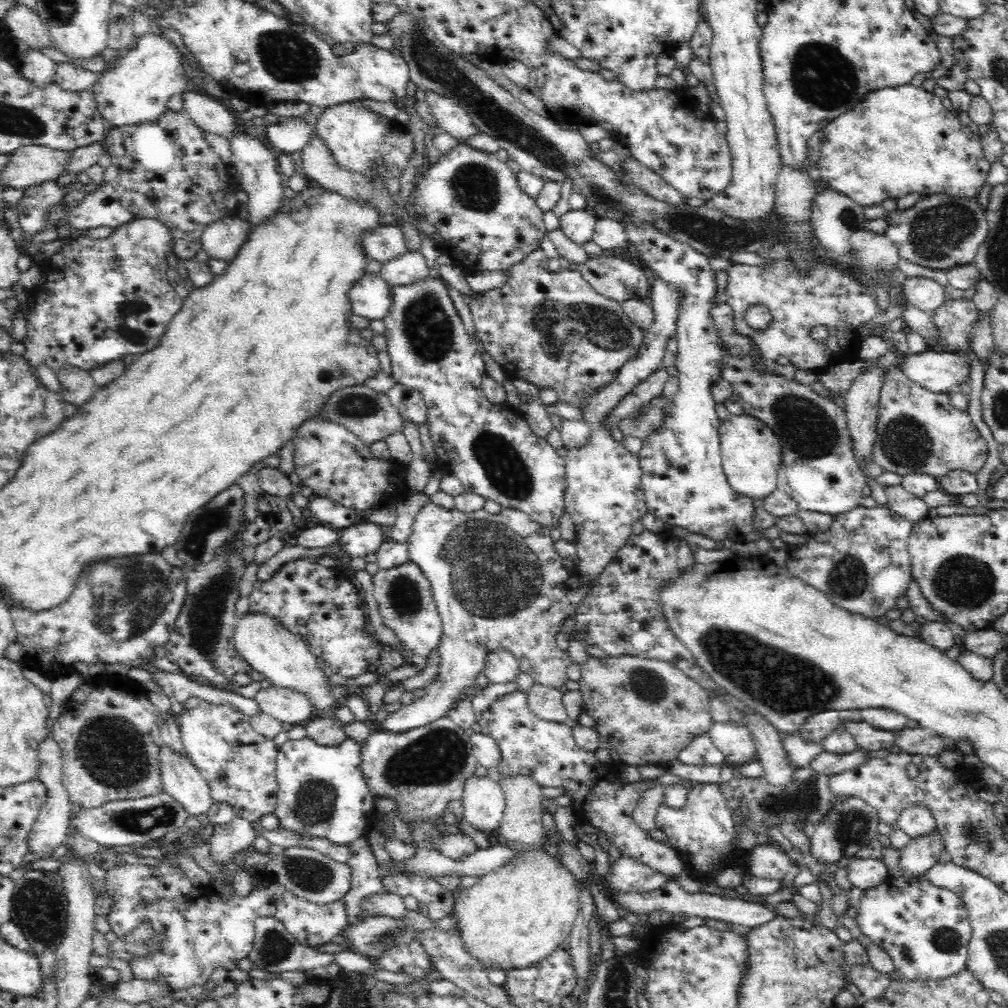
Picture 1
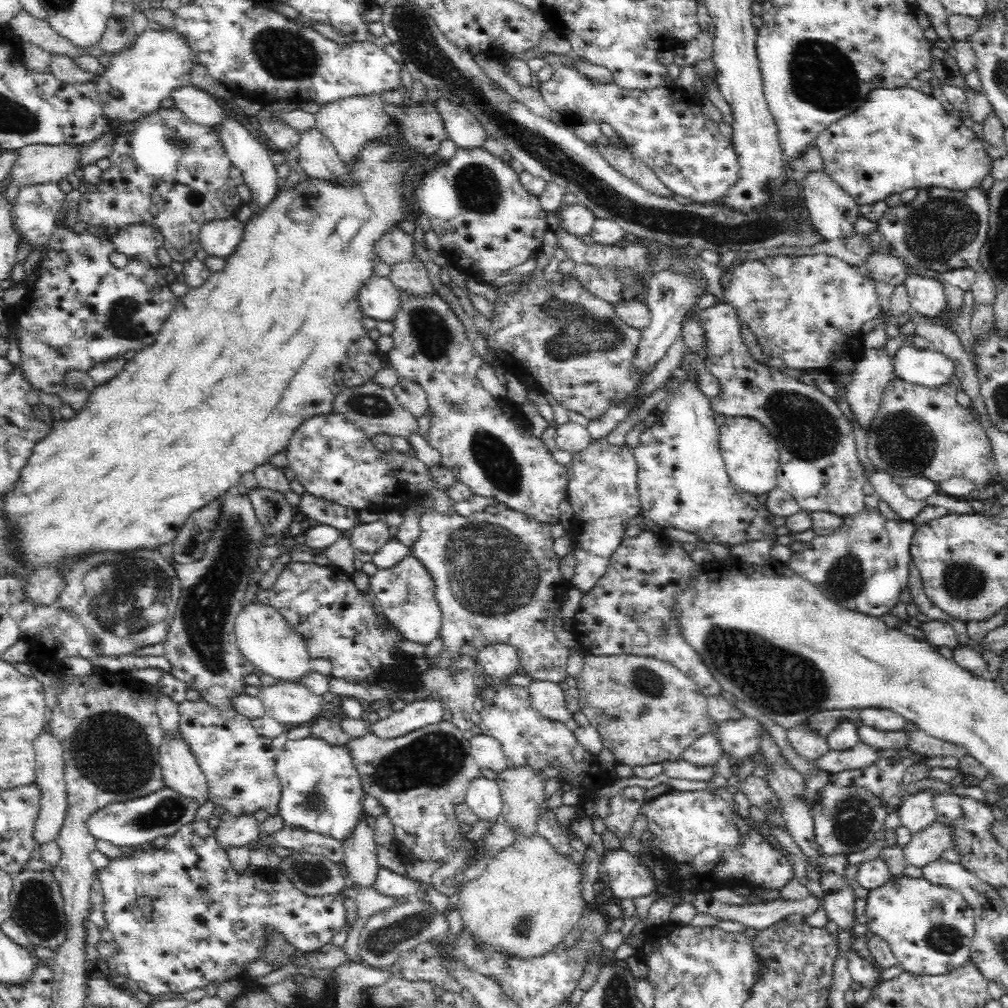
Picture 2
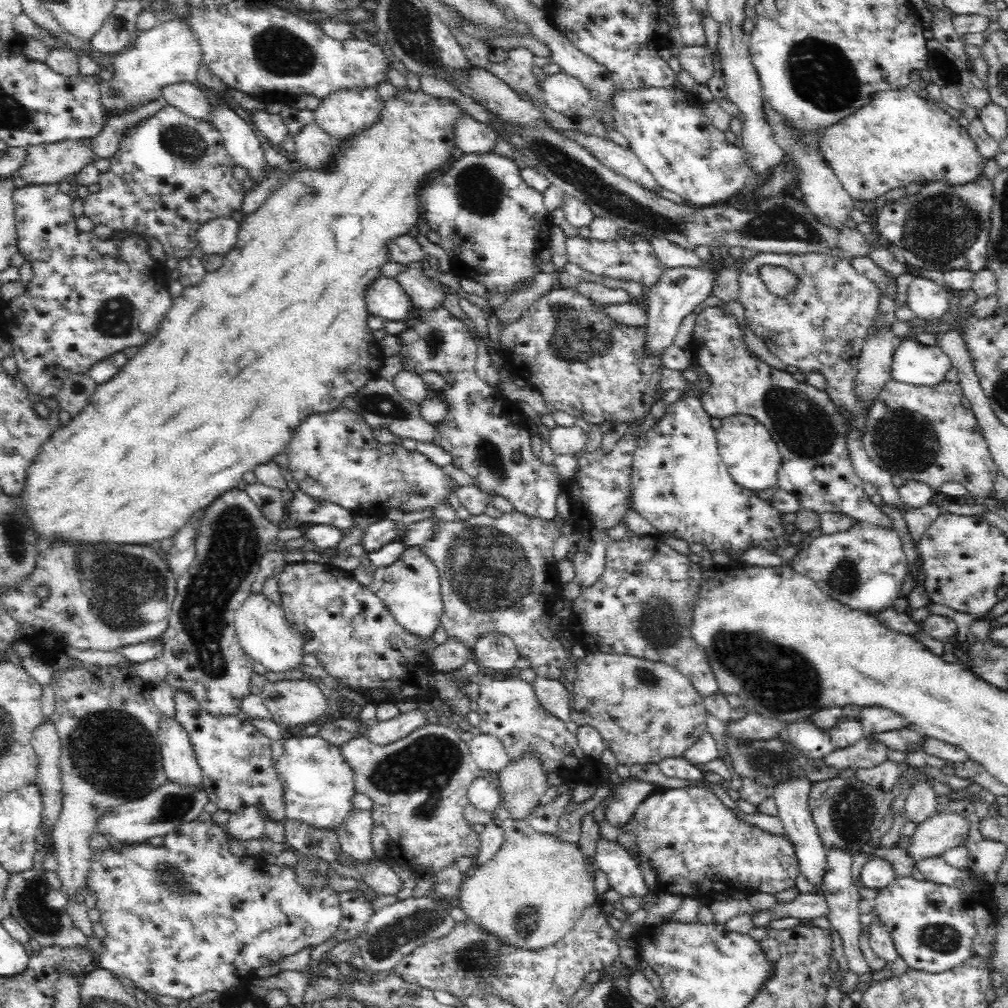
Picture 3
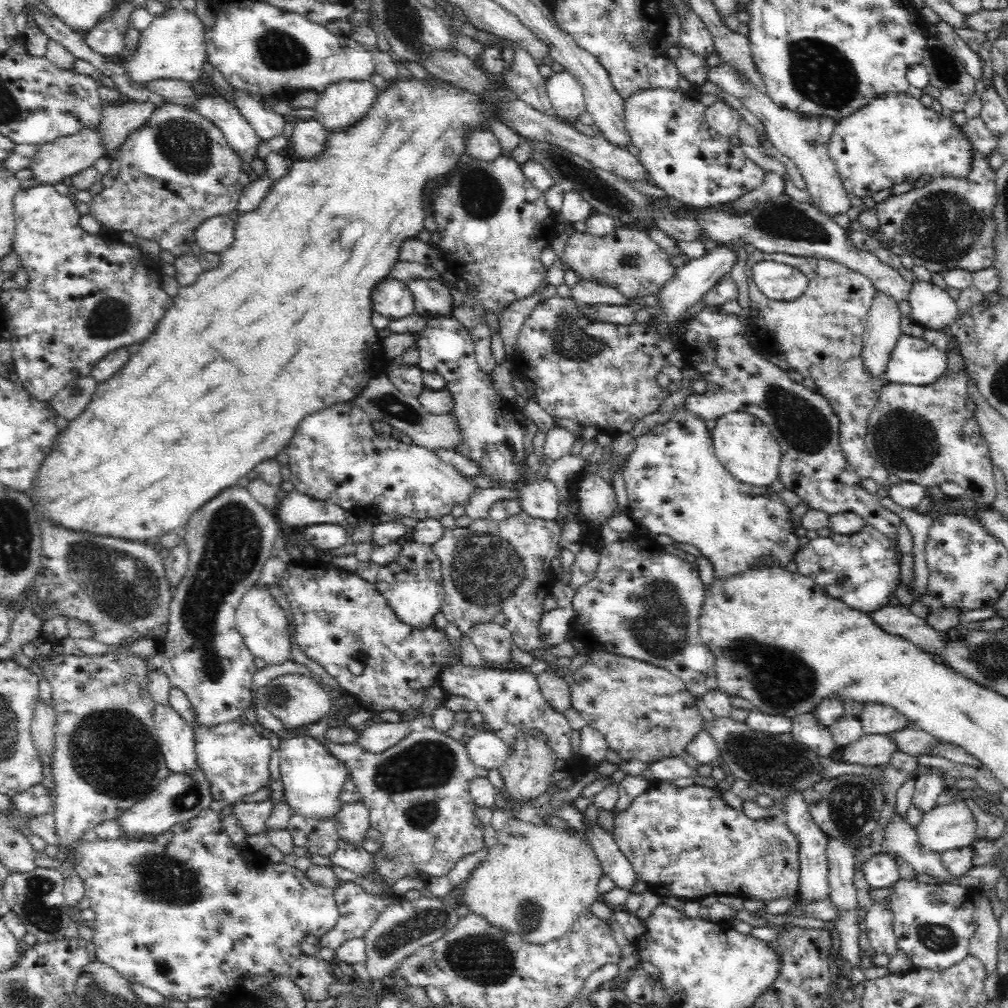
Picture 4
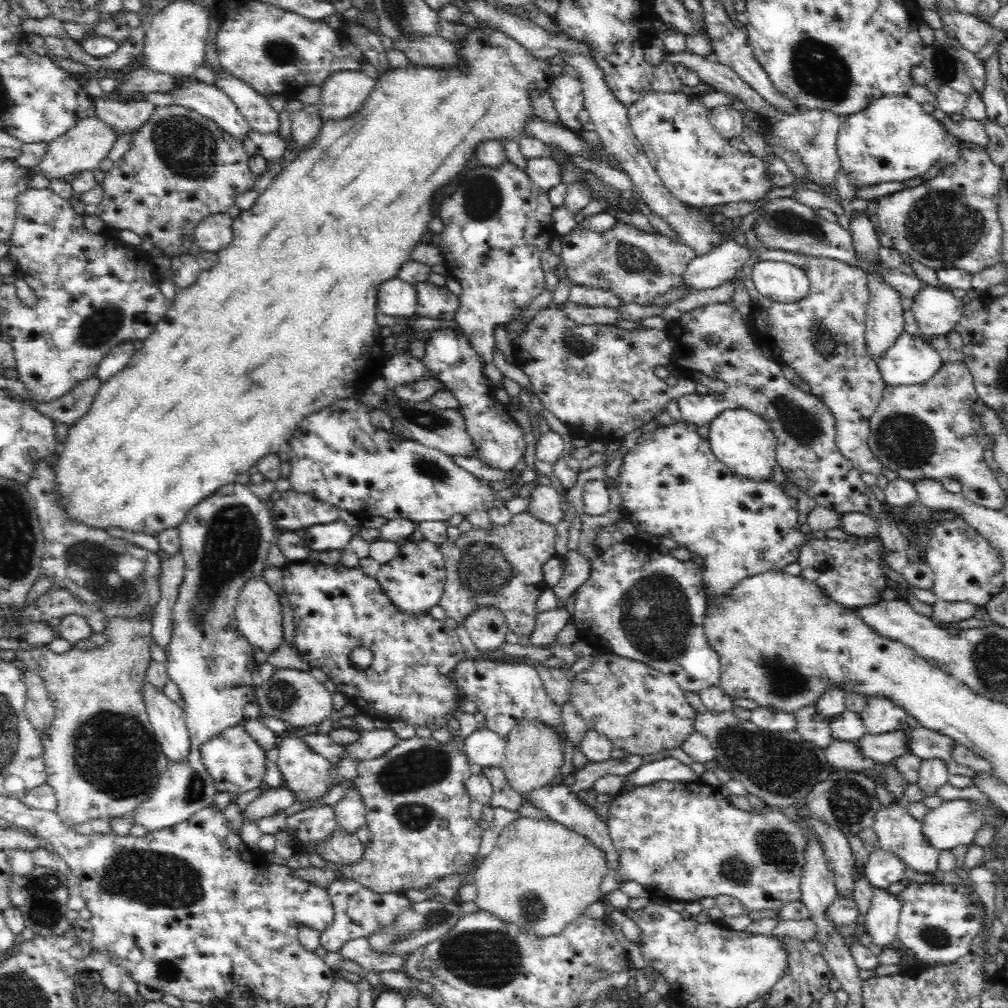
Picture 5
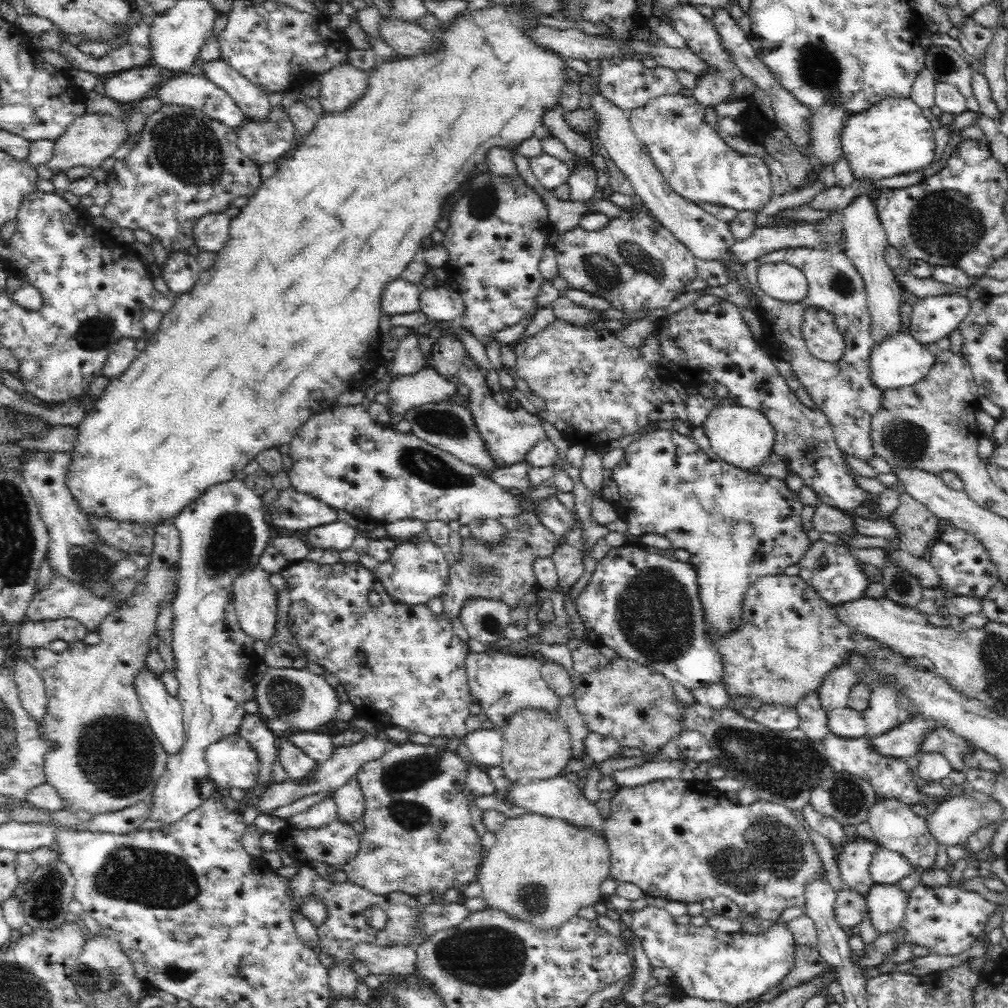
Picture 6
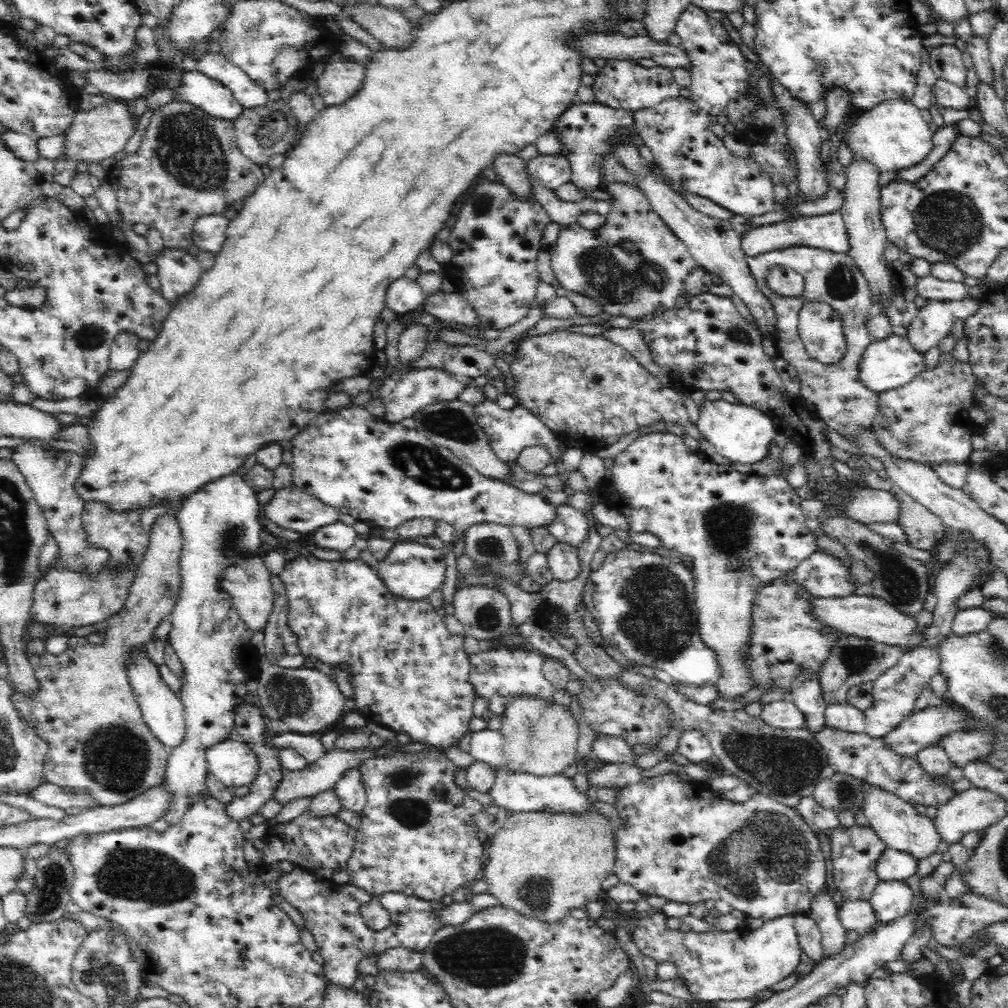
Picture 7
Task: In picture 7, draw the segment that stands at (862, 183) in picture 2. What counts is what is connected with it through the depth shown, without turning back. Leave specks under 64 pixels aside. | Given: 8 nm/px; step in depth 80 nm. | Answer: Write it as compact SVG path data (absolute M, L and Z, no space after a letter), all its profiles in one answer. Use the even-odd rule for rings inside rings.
M906 99L882 101L870 110L855 113L844 140L850 146L853 160L867 162L878 174L916 166L926 160L933 148L933 133L928 123L922 119L920 109Z

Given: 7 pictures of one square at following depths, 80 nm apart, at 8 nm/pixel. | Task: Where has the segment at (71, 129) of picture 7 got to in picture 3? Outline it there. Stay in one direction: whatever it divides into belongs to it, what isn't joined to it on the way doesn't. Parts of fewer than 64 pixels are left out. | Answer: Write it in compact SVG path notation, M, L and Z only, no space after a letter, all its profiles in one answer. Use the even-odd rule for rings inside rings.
M66 140L25 146L25 157L15 170L28 185L53 185L76 174L91 158L90 140Z

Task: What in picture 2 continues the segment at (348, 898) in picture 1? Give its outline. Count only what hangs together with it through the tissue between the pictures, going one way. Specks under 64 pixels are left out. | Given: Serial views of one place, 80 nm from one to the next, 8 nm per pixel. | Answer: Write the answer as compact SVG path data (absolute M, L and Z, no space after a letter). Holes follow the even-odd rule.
M365 813L354 834L342 842L343 863L348 869L347 886L354 890L374 889L381 870L374 842L375 826L376 817Z

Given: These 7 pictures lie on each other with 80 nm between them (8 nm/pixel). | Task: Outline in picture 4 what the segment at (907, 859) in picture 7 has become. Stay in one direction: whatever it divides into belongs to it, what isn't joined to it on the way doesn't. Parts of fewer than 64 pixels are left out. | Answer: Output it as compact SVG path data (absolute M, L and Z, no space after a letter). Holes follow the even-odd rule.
M875 853L866 860L862 872L866 877L864 881L870 885L871 890L892 887L900 879L895 860L884 853Z

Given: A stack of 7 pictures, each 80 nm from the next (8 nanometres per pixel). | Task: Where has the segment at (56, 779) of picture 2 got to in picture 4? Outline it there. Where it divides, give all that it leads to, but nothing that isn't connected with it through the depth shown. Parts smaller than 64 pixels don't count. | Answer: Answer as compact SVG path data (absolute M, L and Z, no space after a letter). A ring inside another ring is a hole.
M37 700L34 722L31 726L33 745L36 747L38 756L42 763L40 786L49 790L49 797L56 796L56 781L54 781L54 769L52 769L52 756L56 752L54 740L56 740L56 713L50 705Z

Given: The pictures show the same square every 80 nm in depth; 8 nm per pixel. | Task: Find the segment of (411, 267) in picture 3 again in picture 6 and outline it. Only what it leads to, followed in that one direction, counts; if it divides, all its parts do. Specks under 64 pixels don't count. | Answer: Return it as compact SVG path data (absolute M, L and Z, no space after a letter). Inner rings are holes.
M420 286L419 295L419 310L429 321L457 321L464 312L464 301L452 288Z

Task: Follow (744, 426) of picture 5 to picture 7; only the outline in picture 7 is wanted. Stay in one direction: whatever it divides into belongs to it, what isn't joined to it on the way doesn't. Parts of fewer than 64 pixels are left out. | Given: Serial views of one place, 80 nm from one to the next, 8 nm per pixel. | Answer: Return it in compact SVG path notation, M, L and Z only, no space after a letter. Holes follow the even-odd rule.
M722 399L714 402L706 400L700 411L697 424L700 436L712 444L716 453L728 458L730 463L756 464L769 454L768 446L776 436L777 428L760 410Z

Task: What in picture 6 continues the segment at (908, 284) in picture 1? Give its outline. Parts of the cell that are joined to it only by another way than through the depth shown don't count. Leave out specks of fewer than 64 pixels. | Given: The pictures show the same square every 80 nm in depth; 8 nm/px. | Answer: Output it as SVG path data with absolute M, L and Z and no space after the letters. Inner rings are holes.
M956 294L928 295L912 306L908 332L928 346L948 337L969 311L969 297Z

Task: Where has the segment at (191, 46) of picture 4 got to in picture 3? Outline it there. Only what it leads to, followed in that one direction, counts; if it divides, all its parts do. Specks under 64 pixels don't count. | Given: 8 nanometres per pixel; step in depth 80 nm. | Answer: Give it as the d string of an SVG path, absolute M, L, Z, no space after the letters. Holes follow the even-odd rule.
M181 18L158 22L151 29L139 31L133 42L130 48L109 56L112 76L108 80L99 78L101 105L109 115L132 112L154 102L166 86L182 82L197 84L196 74L202 64L202 51L198 41L181 24Z

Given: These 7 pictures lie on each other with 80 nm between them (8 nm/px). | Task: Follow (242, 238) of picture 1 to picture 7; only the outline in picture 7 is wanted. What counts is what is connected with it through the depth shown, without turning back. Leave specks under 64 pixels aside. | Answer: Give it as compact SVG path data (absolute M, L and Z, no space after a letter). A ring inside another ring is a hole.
M209 214L198 218L191 232L192 242L200 251L220 252L226 240L230 220L221 214Z

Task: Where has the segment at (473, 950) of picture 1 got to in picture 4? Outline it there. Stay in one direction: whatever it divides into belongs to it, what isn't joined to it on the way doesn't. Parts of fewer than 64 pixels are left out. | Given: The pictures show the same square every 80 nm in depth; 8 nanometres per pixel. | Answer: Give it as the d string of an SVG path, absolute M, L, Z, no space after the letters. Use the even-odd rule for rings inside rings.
M512 816L506 824L501 828L498 834L498 844L490 850L487 857L478 863L476 868L471 872L470 876L465 880L464 884L459 890L464 891L464 901L461 903L464 907L468 908L472 914L484 919L486 923L493 926L495 929L504 930L504 933L519 937L522 942L533 946L545 946L547 943L558 940L563 935L566 935L574 922L590 907L594 902L598 901L598 882L604 876L602 868L592 850L591 844L585 840L581 835L576 832L571 833L566 828L554 828L552 826L532 826L529 822L522 822L516 817Z

